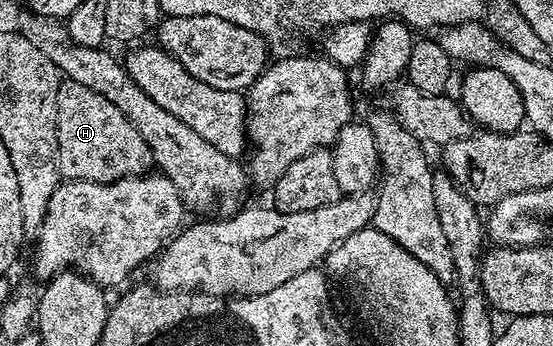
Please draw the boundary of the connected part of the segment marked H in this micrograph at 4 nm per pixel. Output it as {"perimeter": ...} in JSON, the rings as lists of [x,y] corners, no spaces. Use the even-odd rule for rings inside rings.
{"perimeter":[[[64,79],[58,89],[58,153],[60,154],[60,174],[68,181],[81,179],[91,183],[113,183],[119,179],[128,179],[132,175],[145,174],[153,166],[152,150],[148,148],[146,141],[138,133],[138,129],[134,129],[134,125],[130,125],[127,117],[113,103],[106,101],[106,97],[94,93],[94,89],[86,89],[86,85],[78,85],[78,81],[70,81],[69,79]]]}

